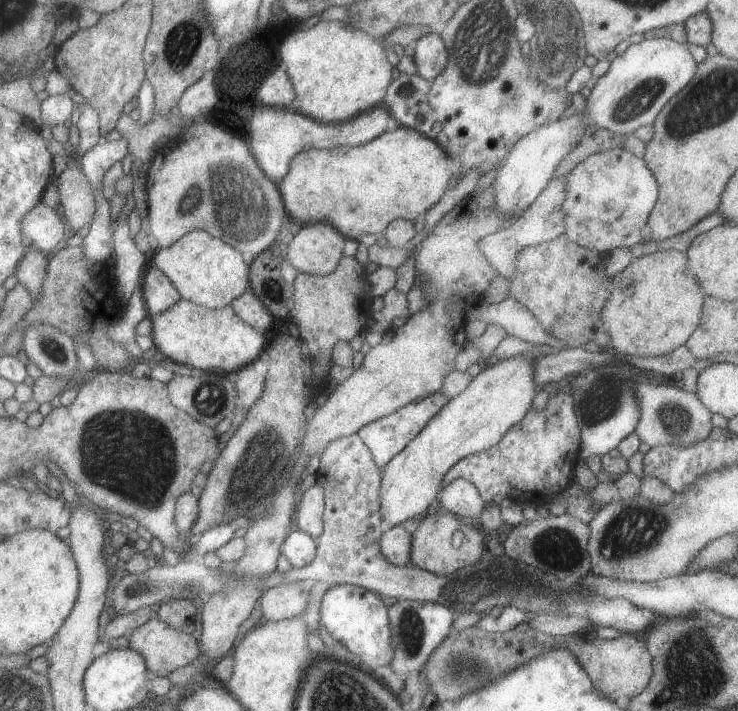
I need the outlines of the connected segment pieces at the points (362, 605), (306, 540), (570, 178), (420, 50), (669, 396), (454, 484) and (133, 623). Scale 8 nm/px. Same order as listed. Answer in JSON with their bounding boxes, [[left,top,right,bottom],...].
[[322,585,396,672],[284,528,319,566],[563,148,659,255],[413,30,448,81],[635,380,713,445],[436,479,487,521],[101,607,158,642]]

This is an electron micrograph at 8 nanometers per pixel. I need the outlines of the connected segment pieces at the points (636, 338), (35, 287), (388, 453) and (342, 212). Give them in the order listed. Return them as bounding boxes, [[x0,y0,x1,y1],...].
[[602,249,706,357],[18,247,52,302],[359,391,451,468],[280,126,452,239]]

